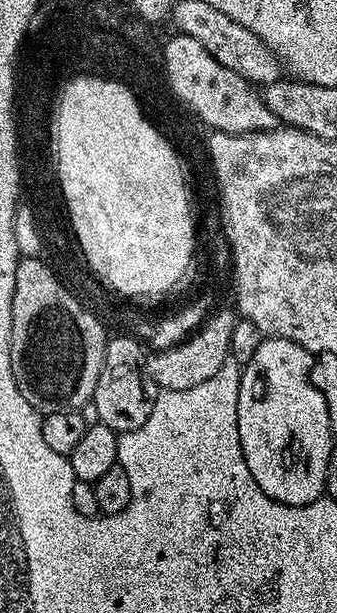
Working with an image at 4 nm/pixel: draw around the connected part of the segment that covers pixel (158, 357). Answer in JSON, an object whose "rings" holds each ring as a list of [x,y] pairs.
{"rings":[[[223,311],[220,315],[211,313],[182,342],[172,347],[152,350],[145,359],[145,371],[150,382],[165,391],[180,391],[193,389],[193,385],[201,385],[201,381],[209,381],[209,377],[213,377],[213,373],[225,365],[231,354],[233,325],[237,321],[236,312],[231,311]]]}

